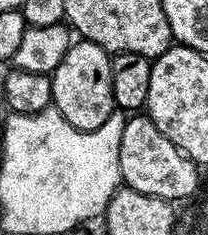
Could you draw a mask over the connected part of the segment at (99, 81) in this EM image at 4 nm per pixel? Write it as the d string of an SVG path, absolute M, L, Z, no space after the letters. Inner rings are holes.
M83 40L73 41L72 47L62 56L62 64L53 70L52 101L55 109L68 123L79 130L97 130L114 112L116 101L110 84L111 57L98 44Z

